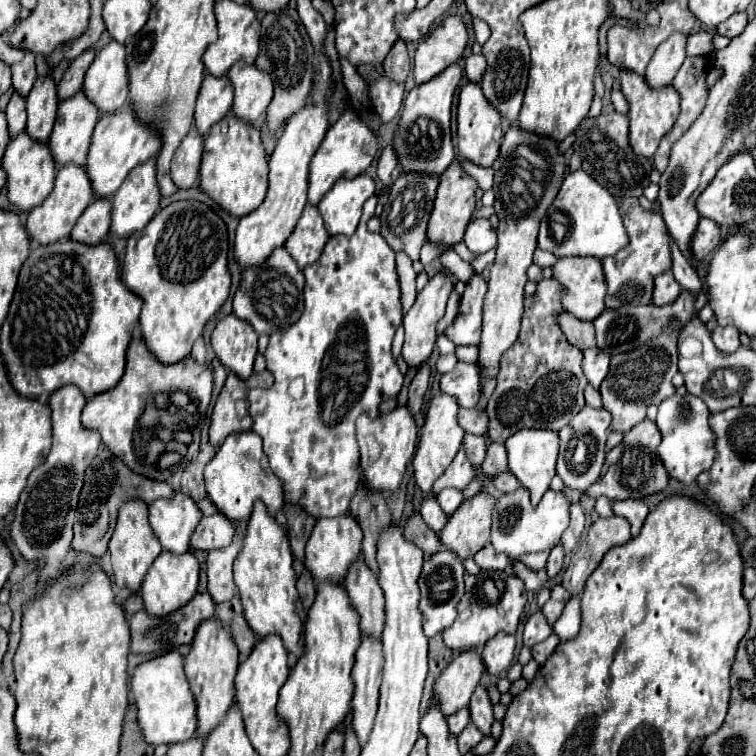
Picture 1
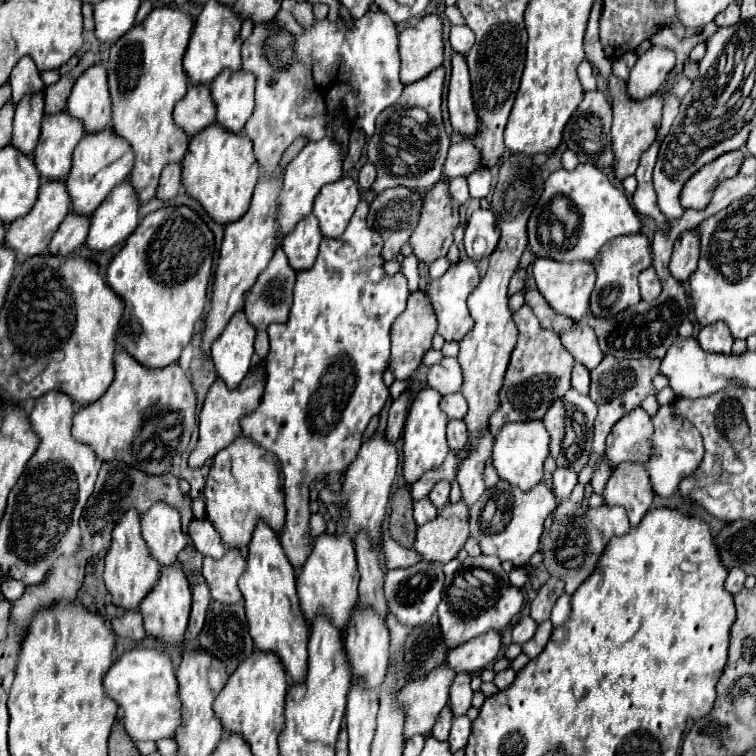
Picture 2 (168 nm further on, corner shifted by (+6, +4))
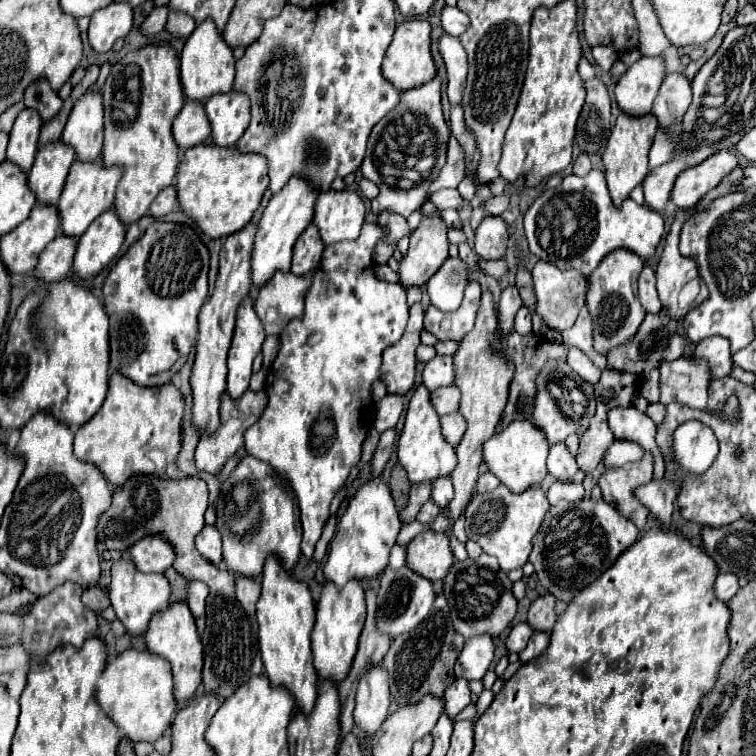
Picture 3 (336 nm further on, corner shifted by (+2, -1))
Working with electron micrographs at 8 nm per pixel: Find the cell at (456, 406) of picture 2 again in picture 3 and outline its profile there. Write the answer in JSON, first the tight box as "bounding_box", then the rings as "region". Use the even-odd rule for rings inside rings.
{"bounding_box":[430,385,460,415],"region":[[[454,385],[448,387],[438,387],[436,391],[430,393],[432,405],[438,415],[448,415],[452,411],[458,411],[458,401],[460,401],[460,391]]]}

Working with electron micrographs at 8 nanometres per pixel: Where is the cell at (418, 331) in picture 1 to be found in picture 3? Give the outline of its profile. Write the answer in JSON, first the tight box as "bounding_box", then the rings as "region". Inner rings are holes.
{"bounding_box":[380,303,424,395],"region":[[[420,303],[410,307],[410,319],[404,337],[400,343],[384,349],[382,367],[380,367],[380,381],[386,385],[388,393],[404,395],[414,385],[416,375],[416,347],[420,345],[420,331],[422,331],[424,311]]]}

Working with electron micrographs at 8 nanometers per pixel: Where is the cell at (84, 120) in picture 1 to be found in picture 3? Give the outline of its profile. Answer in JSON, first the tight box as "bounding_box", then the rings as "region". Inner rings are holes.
{"bounding_box":[28,141,74,205],"region":[[[56,141],[42,147],[36,153],[34,165],[28,173],[28,187],[34,191],[36,201],[44,205],[56,205],[66,183],[70,165],[74,163],[72,151],[64,143]]]}

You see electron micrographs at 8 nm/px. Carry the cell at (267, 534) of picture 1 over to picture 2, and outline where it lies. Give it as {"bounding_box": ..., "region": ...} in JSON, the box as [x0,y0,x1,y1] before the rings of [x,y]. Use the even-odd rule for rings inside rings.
{"bounding_box":[238,520,310,682],"region":[[[262,520],[256,524],[252,540],[248,544],[246,570],[238,580],[238,588],[244,596],[248,632],[256,648],[278,654],[286,672],[292,676],[292,682],[302,682],[306,674],[306,656],[308,656],[306,644],[310,628],[300,610],[296,594],[296,572],[278,542],[278,534]]]}

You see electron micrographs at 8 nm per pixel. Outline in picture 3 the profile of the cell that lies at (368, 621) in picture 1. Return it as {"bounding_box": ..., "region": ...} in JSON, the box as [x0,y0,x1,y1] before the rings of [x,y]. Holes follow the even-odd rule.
{"bounding_box":[354,665,390,737],"region":[[[374,665],[362,677],[356,693],[354,723],[364,731],[366,737],[376,735],[388,717],[390,707],[390,687],[388,675],[384,675],[382,665]]]}

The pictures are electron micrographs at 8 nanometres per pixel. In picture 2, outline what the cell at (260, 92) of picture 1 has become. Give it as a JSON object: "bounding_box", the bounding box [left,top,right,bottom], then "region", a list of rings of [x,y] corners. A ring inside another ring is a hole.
{"bounding_box":[212,70,256,134],"region":[[[222,70],[212,82],[216,102],[216,122],[234,134],[240,134],[254,110],[256,78],[250,72]]]}

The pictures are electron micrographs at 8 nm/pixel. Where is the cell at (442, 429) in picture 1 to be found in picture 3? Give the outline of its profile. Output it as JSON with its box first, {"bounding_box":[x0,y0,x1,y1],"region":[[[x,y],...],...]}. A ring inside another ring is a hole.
{"bounding_box":[398,385,456,483],"region":[[[420,385],[410,403],[408,403],[408,411],[406,411],[406,423],[404,429],[400,433],[398,439],[398,461],[404,465],[410,483],[418,483],[418,481],[436,481],[438,477],[446,477],[452,473],[452,469],[456,467],[456,451],[454,447],[442,437],[440,431],[440,417],[436,413],[436,409],[430,403],[430,391]]]}

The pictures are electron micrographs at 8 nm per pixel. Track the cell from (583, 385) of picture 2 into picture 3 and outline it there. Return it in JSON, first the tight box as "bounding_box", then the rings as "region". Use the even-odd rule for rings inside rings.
{"bounding_box":[566,347,600,383],"region":[[[568,347],[568,355],[566,355],[566,363],[572,367],[574,373],[578,373],[582,379],[586,379],[588,383],[598,383],[600,379],[600,369],[590,361],[590,357],[580,351],[578,347]]]}

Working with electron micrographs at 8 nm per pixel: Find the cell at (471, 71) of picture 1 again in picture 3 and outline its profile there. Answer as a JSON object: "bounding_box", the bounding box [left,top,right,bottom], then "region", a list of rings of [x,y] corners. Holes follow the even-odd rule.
{"bounding_box":[440,5,468,37],"region":[[[444,5],[440,21],[442,21],[444,31],[448,31],[448,35],[456,35],[456,37],[460,37],[464,33],[464,27],[468,27],[468,17],[458,7],[450,7],[450,5]]]}

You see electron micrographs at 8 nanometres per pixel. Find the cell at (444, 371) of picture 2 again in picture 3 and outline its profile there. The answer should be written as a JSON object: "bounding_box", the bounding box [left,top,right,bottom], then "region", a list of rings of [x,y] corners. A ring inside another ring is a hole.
{"bounding_box":[422,355,454,391],"region":[[[436,355],[434,359],[430,359],[424,367],[422,381],[430,391],[434,391],[436,387],[452,385],[454,383],[454,361],[452,361],[452,357],[450,355]]]}

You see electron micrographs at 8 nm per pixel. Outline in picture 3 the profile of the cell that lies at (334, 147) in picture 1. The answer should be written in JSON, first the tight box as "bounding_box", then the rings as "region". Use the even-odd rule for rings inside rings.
{"bounding_box":[252,177,318,289],"region":[[[292,177],[286,187],[276,193],[268,207],[264,209],[262,219],[258,221],[258,231],[256,231],[256,241],[252,245],[252,285],[254,289],[262,289],[276,271],[288,273],[290,271],[290,261],[292,261],[292,247],[298,235],[312,223],[314,215],[314,203],[316,203],[318,191],[314,189],[312,183],[300,177]]]}

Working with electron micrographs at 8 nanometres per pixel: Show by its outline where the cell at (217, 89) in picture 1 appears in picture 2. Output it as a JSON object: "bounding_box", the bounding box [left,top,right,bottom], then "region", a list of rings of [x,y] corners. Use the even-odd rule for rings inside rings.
{"bounding_box":[174,84,216,136],"region":[[[194,84],[188,88],[186,96],[174,108],[174,122],[192,136],[216,120],[216,106],[210,88],[204,84]]]}

